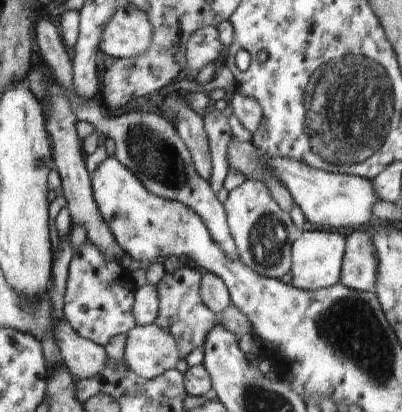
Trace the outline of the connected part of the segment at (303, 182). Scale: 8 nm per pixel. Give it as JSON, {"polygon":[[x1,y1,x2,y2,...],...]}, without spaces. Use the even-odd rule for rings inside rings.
{"polygon":[[233,137,229,143,229,166,241,171,246,178,264,181,268,176,278,178,291,193,293,202,302,210,304,217,312,225,322,227,364,227,373,215,373,205,378,199,371,180,352,174,325,172,311,168,304,162,283,157,268,158,251,141,240,141]]}

